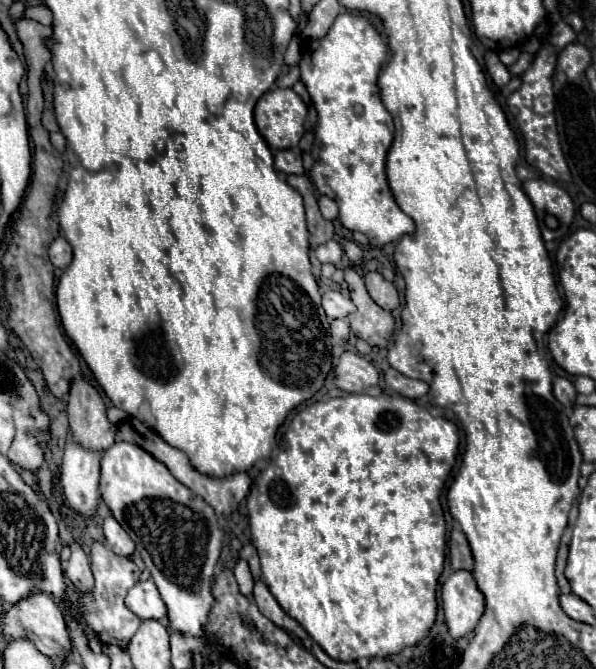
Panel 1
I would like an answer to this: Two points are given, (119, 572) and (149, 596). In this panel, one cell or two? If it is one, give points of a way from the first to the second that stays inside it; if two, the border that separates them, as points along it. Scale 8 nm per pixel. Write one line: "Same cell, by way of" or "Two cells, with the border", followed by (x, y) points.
Two cells, with the border (140, 580), (139, 583), (129, 589), (124, 602), (142, 622)

